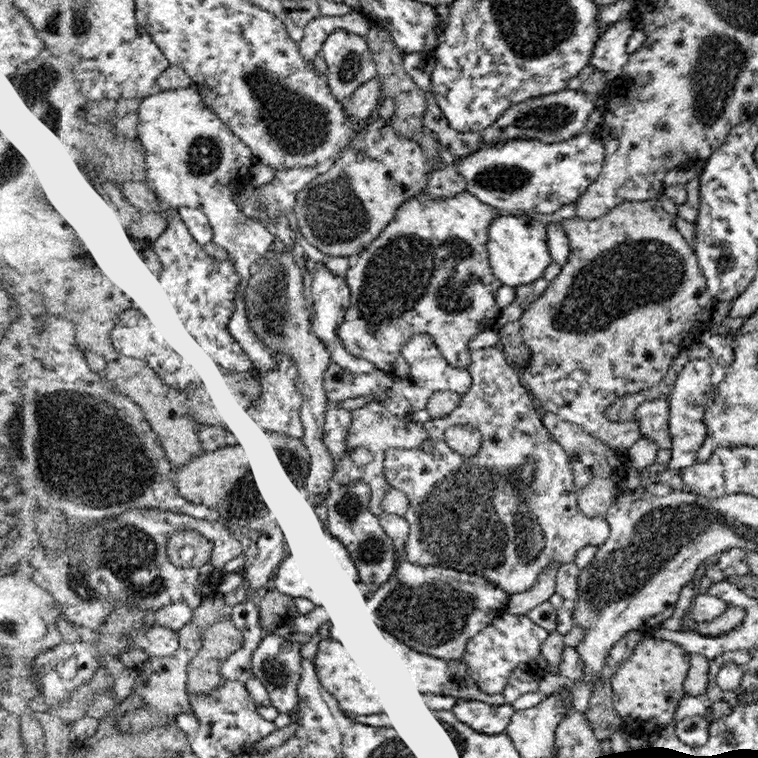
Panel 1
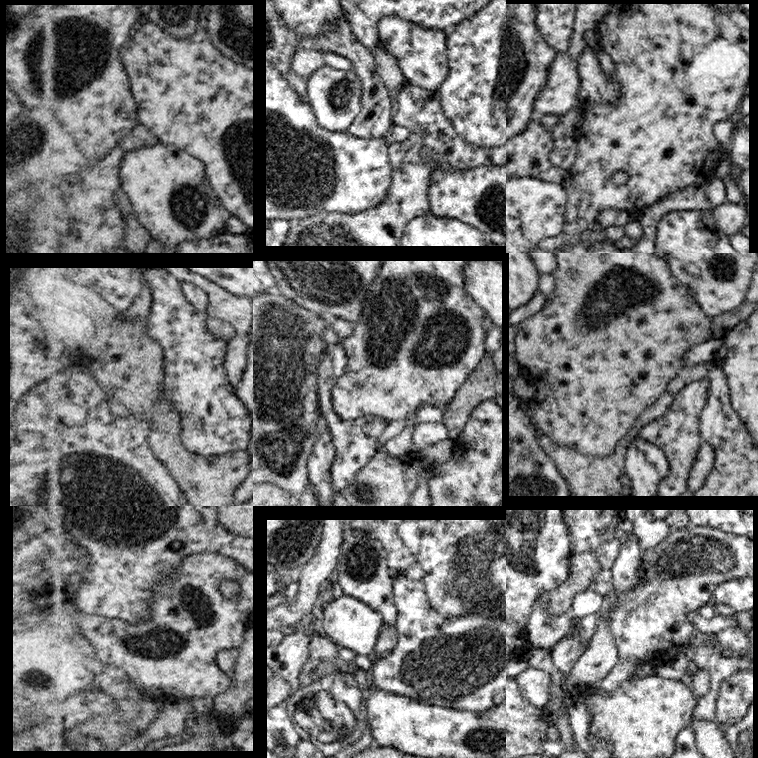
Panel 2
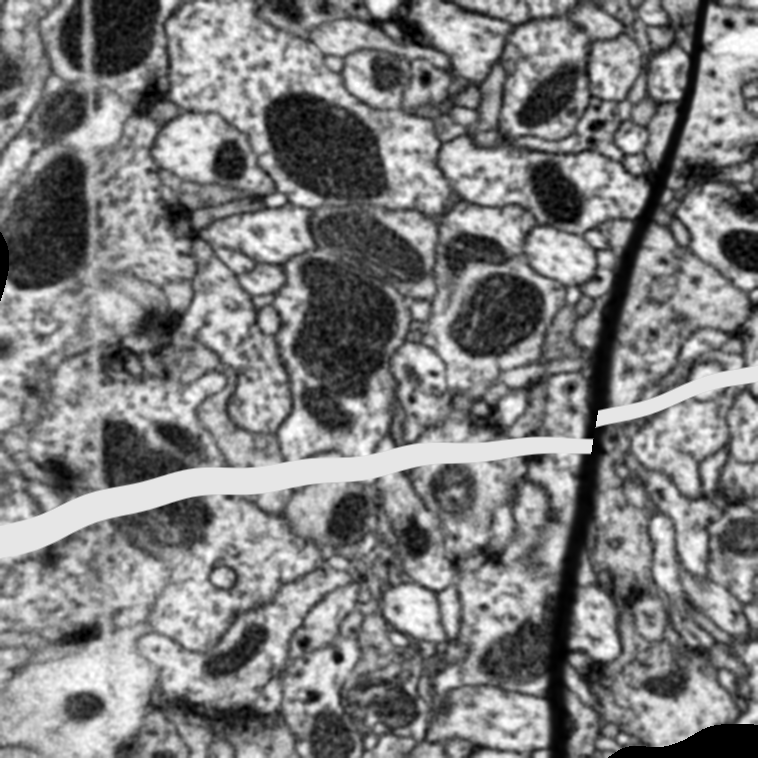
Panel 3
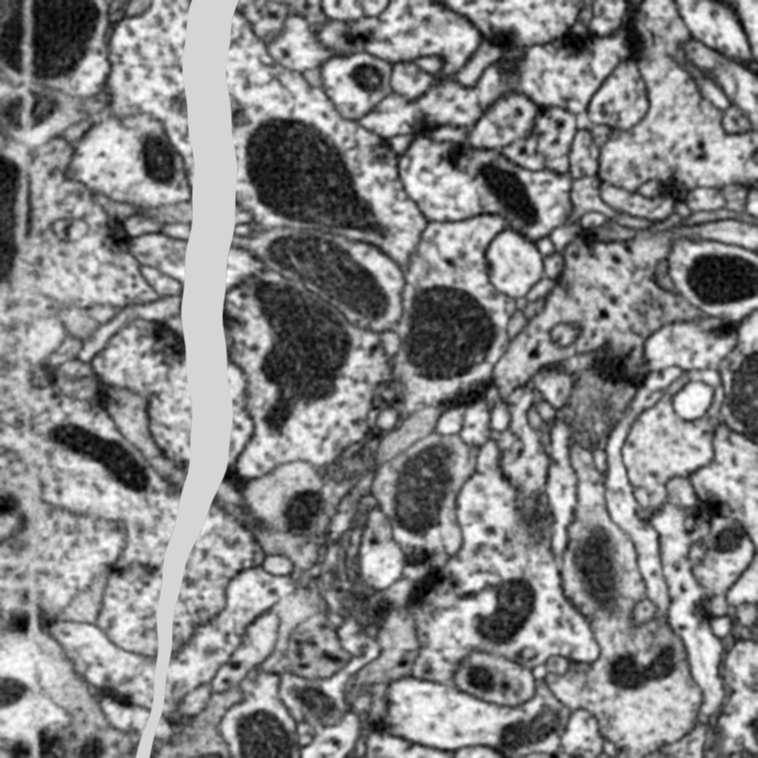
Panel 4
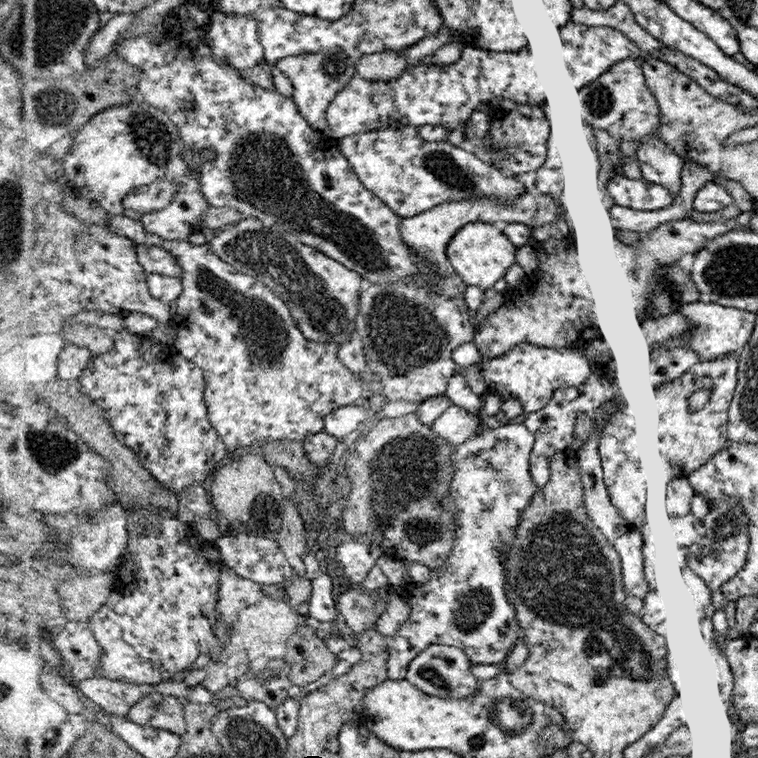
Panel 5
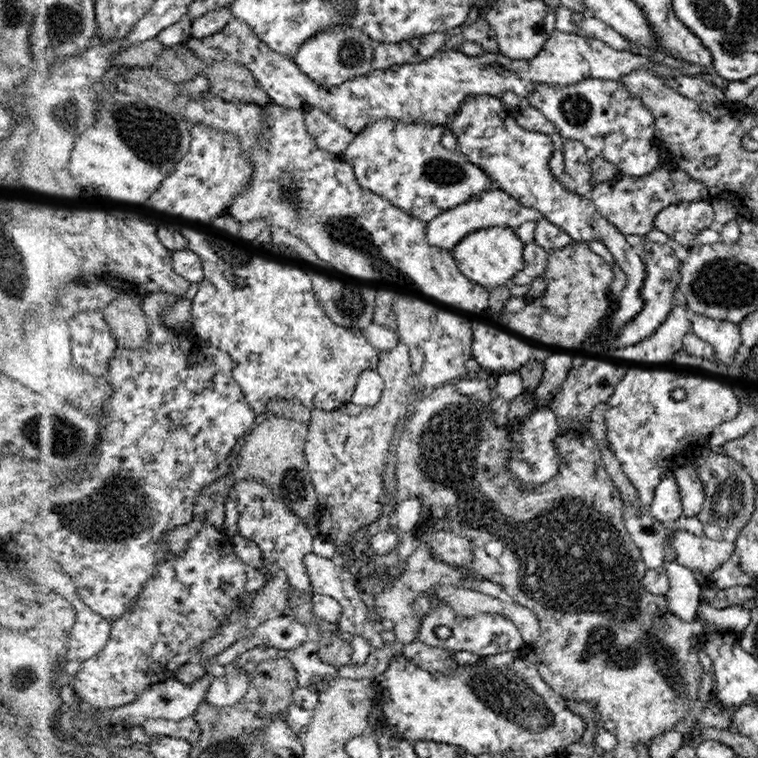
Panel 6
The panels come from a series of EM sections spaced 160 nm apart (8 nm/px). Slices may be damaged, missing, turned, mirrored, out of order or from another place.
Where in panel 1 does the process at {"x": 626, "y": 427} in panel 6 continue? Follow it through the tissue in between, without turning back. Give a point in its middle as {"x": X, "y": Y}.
{"x": 688, "y": 433}

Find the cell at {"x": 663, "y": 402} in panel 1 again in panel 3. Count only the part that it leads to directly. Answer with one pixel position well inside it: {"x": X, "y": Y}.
{"x": 690, "y": 519}

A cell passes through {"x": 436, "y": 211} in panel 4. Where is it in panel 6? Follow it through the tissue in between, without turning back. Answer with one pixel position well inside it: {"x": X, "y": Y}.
{"x": 407, "y": 162}

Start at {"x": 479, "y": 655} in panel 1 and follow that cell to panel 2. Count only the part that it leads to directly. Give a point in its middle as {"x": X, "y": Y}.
{"x": 535, "y": 684}

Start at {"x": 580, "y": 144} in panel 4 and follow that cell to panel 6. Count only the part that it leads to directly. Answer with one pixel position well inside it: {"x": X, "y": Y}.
{"x": 577, "y": 177}

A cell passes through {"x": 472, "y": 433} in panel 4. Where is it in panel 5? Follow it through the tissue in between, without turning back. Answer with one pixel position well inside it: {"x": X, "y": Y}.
{"x": 456, "y": 426}

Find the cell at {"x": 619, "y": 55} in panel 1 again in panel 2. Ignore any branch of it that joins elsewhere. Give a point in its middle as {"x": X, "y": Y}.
{"x": 562, "y": 93}

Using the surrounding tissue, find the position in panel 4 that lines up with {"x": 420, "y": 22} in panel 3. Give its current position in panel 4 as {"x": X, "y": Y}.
{"x": 393, "y": 37}

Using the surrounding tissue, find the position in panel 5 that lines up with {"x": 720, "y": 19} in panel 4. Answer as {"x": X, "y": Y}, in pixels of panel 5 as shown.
{"x": 723, "y": 15}

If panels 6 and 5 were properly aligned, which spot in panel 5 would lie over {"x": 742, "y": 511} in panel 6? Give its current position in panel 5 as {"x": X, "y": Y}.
{"x": 746, "y": 526}

